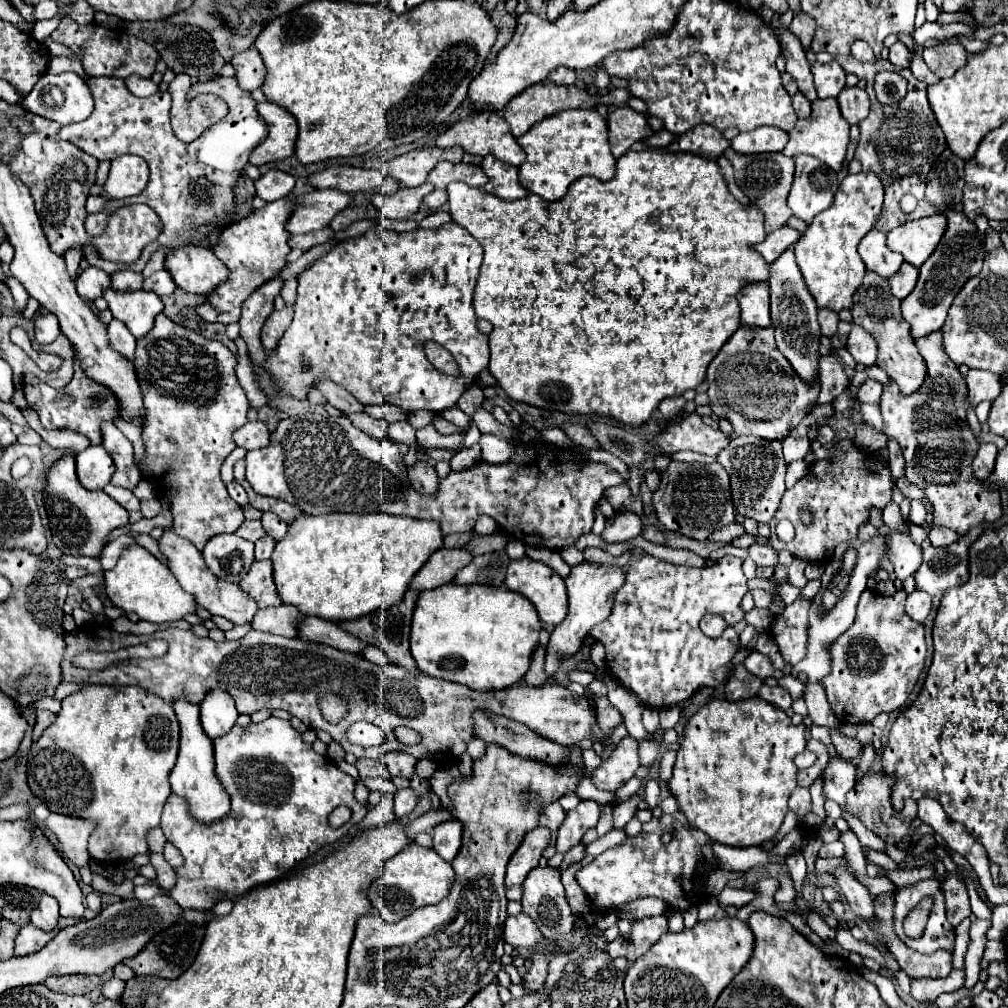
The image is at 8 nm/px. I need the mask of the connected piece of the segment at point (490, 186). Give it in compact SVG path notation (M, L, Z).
M487 155L481 163L485 175L489 177L487 185L483 187L487 193L505 199L505 201L517 201L517 199L525 199L527 191L521 187L519 179L517 179L517 169L513 165L507 165L503 161L499 161L493 155Z

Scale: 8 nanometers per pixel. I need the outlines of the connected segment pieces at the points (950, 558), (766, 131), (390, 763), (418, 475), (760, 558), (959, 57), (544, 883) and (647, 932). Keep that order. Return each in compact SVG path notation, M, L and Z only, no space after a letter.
M983 523L975 529L967 531L967 537L959 537L959 541L947 545L945 549L929 547L923 551L923 563L915 573L917 589L927 591L929 595L941 595L949 587L963 585L967 581L967 549L969 545L989 527Z
M759 127L747 133L739 133L733 141L731 147L737 153L751 155L751 153L773 153L781 151L787 143L787 133L777 129L777 127Z
M387 751L383 755L383 763L387 765L387 769L393 777L407 777L409 779L415 773L417 759L411 757L409 753L403 753L403 751Z
M419 461L409 469L409 481L411 487L421 495L437 495L439 491L439 477L433 465L427 461Z
M753 543L749 549L749 557L763 567L775 567L777 565L777 551L773 547L765 547L765 545L757 545Z
M937 43L923 49L923 61L939 79L953 77L953 73L967 63L967 51L963 45Z
M535 867L529 875L527 881L523 881L523 913L529 915L535 925L539 925L539 931L543 933L543 937L547 939L557 939L563 937L567 933L571 933L573 929L573 913L565 901L565 893L563 893L563 885L561 885L561 869L559 867Z
M665 915L647 917L643 921L637 921L639 925L633 925L631 937L623 939L617 937L609 947L607 953L611 959L625 957L627 961L635 961L639 955L643 955L651 945L667 933L667 919Z

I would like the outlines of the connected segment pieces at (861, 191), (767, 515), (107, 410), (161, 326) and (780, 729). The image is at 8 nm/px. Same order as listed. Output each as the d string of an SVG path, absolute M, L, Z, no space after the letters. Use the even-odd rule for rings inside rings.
M875 173L847 175L829 209L815 215L813 223L793 245L797 265L805 277L817 307L833 311L849 309L853 305L853 293L859 289L865 277L865 265L857 253L859 241L877 225L883 207L883 185Z
M735 437L717 455L717 461L725 467L725 471L731 477L731 495L733 495L733 505L735 509L751 517L755 521L769 523L775 517L775 511L779 509L779 501L785 493L785 467L787 463L783 461L783 451L781 451L781 441L763 441L761 437Z
M75 353L73 359L75 359L75 375L73 375L73 379L63 389L53 389L47 383L39 381L31 373L23 375L25 399L27 399L29 407L39 413L41 425L45 429L69 429L69 431L77 431L77 433L85 435L91 443L99 445L103 441L101 423L103 421L117 421L119 413L121 413L121 407L119 407L117 397L111 393L111 389L107 389L107 385L101 385L101 383L97 383L97 381L93 381L91 377L85 375L77 353Z
M159 313L153 331L147 333L143 339L137 339L133 365L145 405L145 423L141 435L145 455L137 463L137 469L143 479L165 485L165 495L169 499L169 509L173 515L173 531L189 539L201 551L213 535L235 533L245 519L241 507L229 497L225 483L221 481L221 465L225 457L237 447L233 441L233 433L247 423L247 411L251 407L235 377L237 359L223 343L205 339L191 329L183 329L181 325L175 325L169 317ZM187 471L189 487L185 485L185 481L183 485L177 481L177 477L187 475Z
M755 697L755 699L745 699L745 701L737 701L737 703L713 699L713 701L709 701L707 705L703 705L703 707L689 719L689 723L685 725L685 737L683 737L683 743L681 743L681 747L679 747L679 751L677 751L677 761L675 761L675 767L673 767L673 777L671 777L671 781L667 781L667 791L679 801L681 811L685 813L689 827L691 827L691 829L699 829L699 831L703 831L705 835L709 835L713 841L719 841L719 843L731 845L731 847L751 847L751 845L761 845L761 843L765 843L767 839L771 839L771 837L777 833L777 829L781 827L783 817L787 815L787 799L789 799L791 791L797 787L797 767L795 767L795 763L793 763L793 757L805 749L803 729L805 729L803 725L793 725L791 719L785 715L785 711L775 709L773 705L765 703L765 701L759 699L759 697Z

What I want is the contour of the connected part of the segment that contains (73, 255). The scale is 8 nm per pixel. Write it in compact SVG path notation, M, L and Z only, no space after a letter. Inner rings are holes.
M71 249L71 251L65 253L67 275L71 277L71 281L75 281L77 275L79 275L79 263L81 263L81 257L83 257L83 255L79 255L79 249Z

